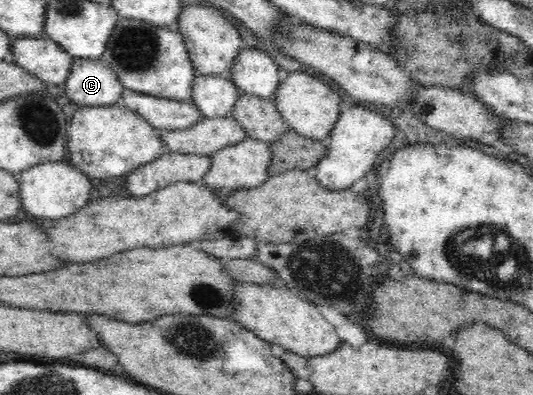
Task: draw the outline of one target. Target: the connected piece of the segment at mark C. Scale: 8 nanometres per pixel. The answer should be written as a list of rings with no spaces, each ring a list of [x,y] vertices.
[[[75,58],[61,88],[77,108],[121,103],[124,89],[116,72],[101,58]]]

